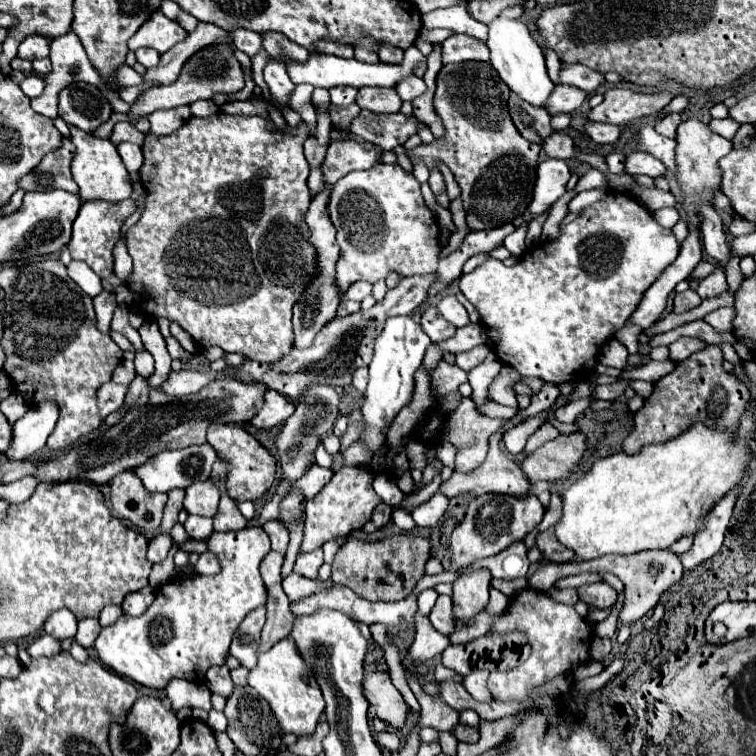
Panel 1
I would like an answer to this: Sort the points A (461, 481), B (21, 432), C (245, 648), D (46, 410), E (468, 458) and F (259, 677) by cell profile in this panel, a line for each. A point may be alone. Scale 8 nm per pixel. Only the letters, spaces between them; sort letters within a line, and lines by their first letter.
A
B D
C
E
F

